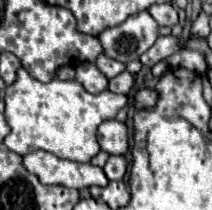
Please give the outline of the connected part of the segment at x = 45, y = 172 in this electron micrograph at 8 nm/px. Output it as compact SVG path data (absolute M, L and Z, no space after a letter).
M37 150L23 156L25 168L39 176L43 184L61 184L67 188L89 188L89 186L107 186L109 180L99 166L79 164L71 160L63 160L55 154Z

